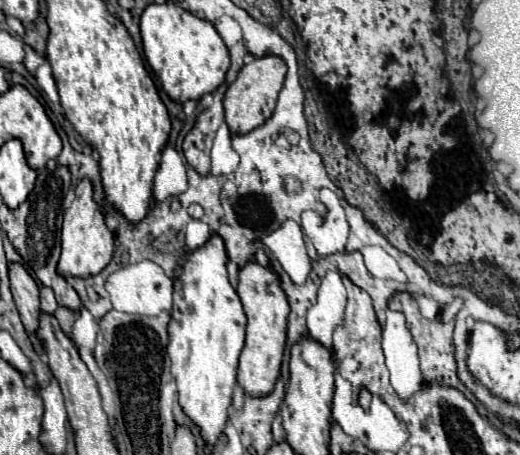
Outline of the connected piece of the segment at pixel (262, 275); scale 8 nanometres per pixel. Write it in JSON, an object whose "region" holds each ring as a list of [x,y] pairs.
{"region":[[[250,259],[244,267],[238,269],[238,297],[244,305],[244,313],[248,317],[246,325],[246,343],[238,363],[238,383],[244,393],[262,397],[268,395],[274,387],[274,381],[280,373],[284,343],[286,343],[286,319],[288,319],[288,301],[286,293],[280,287],[280,277],[272,267],[262,267],[254,259]]]}

